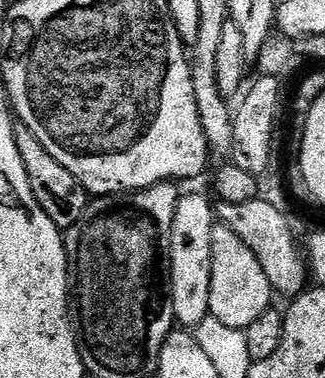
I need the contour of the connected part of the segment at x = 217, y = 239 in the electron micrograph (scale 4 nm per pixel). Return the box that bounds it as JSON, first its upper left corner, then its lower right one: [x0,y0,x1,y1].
[211,224,274,331]

